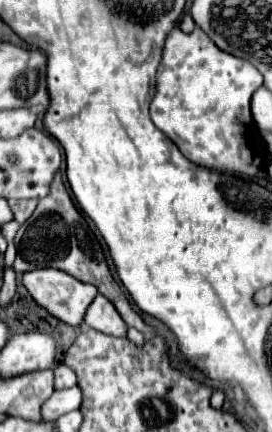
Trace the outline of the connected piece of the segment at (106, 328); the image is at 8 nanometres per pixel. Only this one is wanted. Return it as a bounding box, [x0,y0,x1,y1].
[85,293,127,337]

